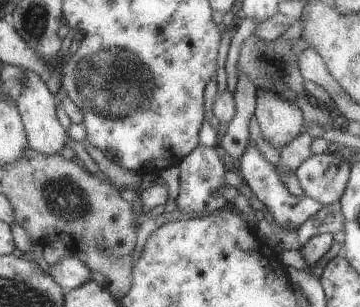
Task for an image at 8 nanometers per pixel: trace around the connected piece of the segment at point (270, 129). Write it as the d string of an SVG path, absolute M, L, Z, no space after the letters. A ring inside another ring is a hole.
M259 87L255 89L254 116L263 139L274 148L287 145L304 131L301 109L293 101Z

